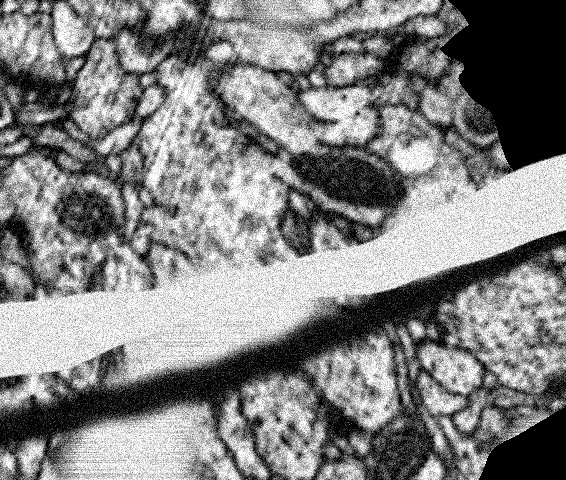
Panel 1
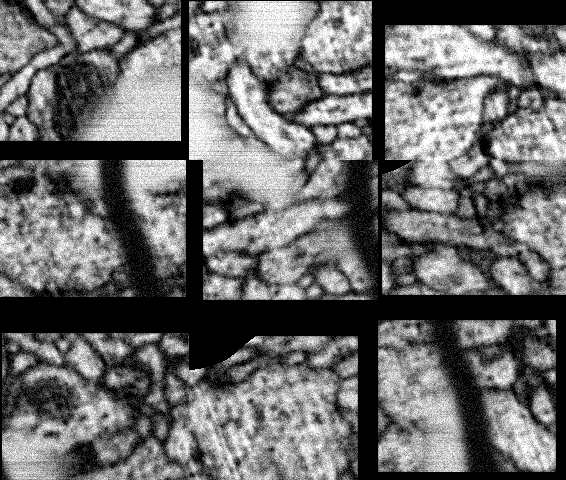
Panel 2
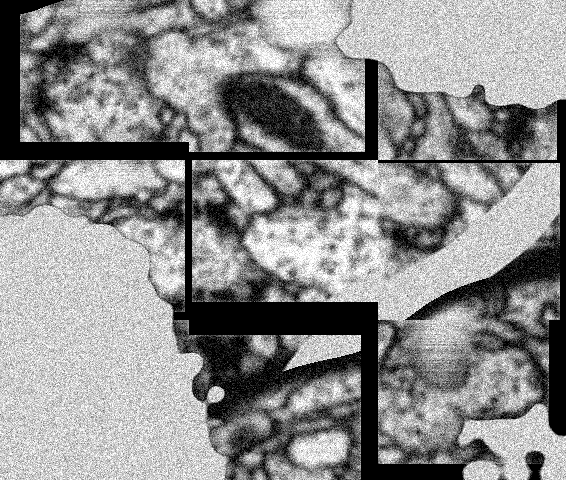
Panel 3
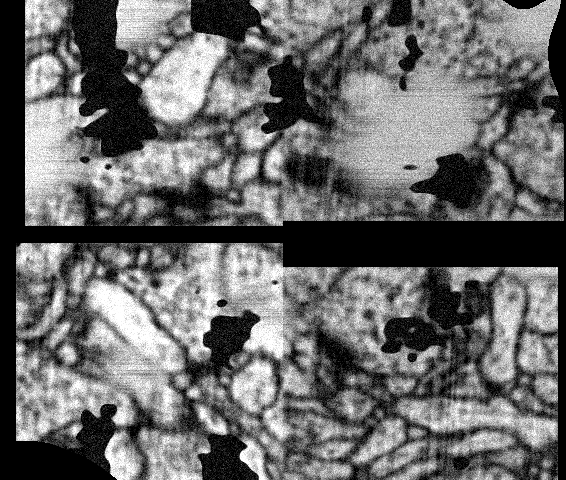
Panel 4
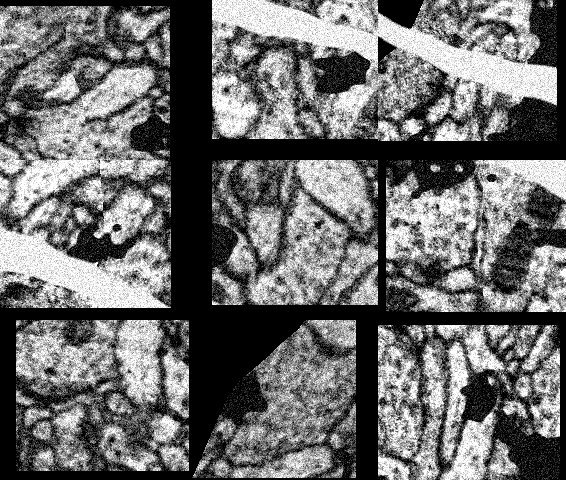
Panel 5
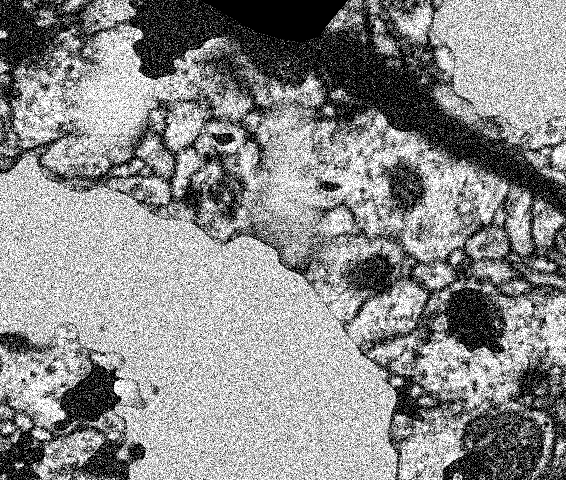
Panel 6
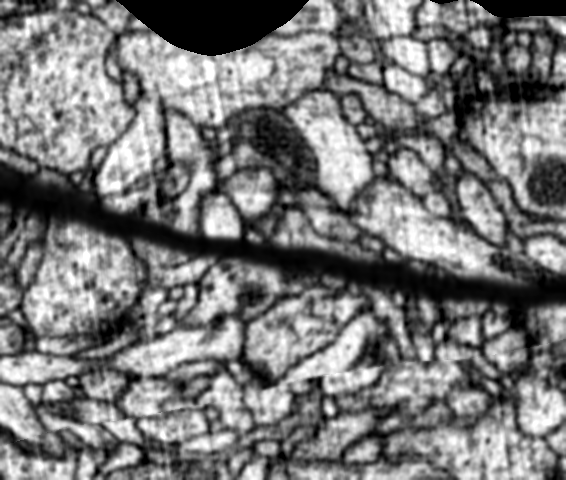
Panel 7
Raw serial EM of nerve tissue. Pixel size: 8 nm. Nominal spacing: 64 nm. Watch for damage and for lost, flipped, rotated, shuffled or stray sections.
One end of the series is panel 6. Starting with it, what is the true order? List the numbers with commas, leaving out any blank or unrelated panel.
6, 3, 1, 2, 7, 4, 5

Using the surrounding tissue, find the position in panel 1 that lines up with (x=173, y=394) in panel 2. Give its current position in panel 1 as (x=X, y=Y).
(x=13, y=136)

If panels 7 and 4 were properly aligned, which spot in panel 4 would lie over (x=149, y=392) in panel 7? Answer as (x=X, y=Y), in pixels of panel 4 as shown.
(x=299, y=420)

